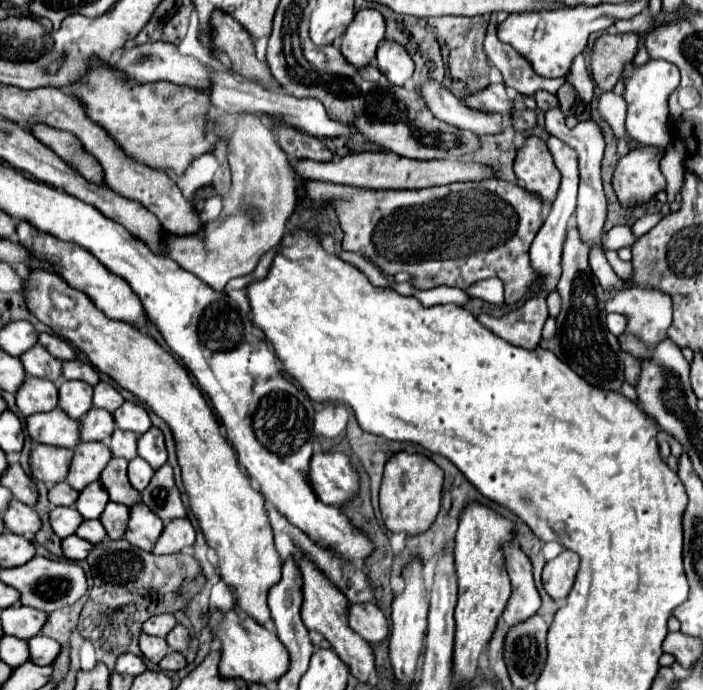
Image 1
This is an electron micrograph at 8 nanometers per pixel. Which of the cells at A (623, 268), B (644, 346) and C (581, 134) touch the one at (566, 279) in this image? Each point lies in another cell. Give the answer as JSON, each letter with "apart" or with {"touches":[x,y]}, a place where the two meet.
{"A":"apart","B":{"touches":[605,304]},"C":{"touches":[580,235]}}

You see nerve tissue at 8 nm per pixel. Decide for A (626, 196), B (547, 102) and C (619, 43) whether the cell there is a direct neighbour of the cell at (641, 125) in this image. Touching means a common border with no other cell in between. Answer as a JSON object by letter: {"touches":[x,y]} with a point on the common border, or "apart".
{"A":{"touches":[653,145]},"B":"apart","C":{"touches":[624,66]}}

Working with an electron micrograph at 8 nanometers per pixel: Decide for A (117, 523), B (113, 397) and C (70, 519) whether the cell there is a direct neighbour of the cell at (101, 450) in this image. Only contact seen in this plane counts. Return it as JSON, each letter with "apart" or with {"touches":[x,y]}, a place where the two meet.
{"A":"apart","B":"apart","C":"apart"}

